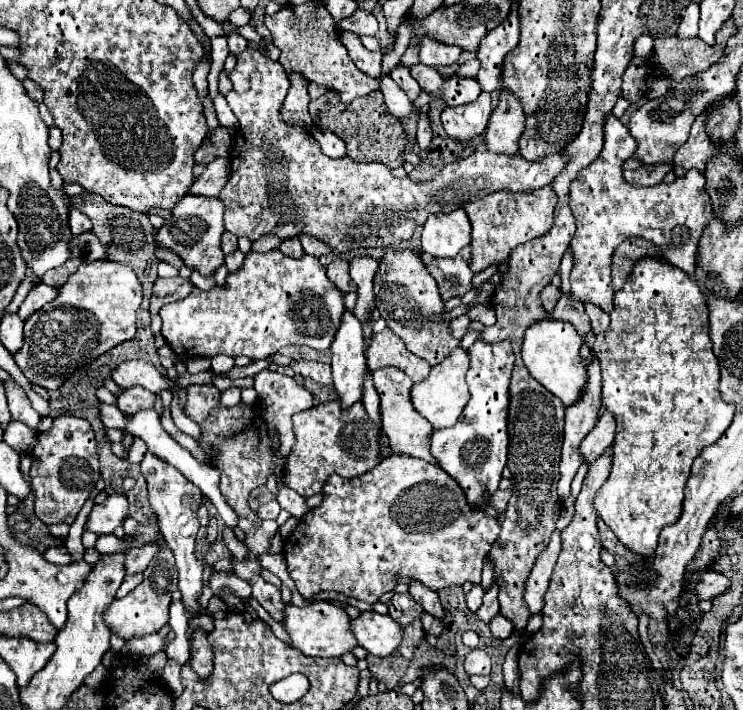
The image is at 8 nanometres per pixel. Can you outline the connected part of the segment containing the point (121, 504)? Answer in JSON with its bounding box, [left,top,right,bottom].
[85,494,129,534]

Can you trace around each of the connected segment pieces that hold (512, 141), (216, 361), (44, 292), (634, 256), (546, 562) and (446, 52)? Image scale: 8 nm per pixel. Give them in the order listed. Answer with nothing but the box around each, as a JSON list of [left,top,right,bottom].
[[485,90,525,154],[211,356,233,374],[17,282,57,320],[611,238,661,290],[525,530,561,614],[419,38,461,68]]

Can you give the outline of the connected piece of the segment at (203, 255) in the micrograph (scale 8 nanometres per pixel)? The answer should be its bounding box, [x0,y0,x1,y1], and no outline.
[155,194,225,276]

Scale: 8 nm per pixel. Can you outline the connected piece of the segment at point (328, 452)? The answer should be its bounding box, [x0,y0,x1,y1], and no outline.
[283,400,379,498]

